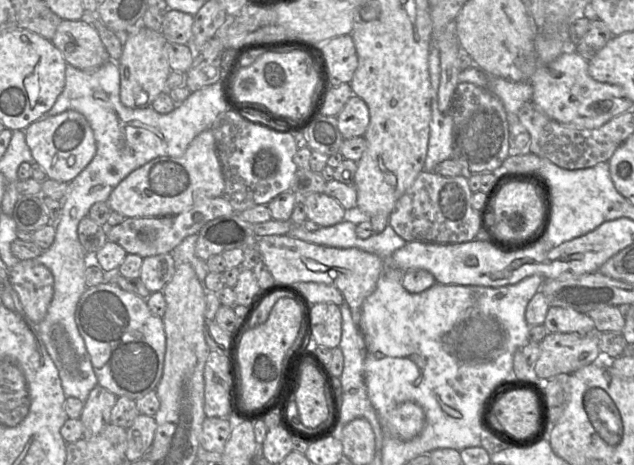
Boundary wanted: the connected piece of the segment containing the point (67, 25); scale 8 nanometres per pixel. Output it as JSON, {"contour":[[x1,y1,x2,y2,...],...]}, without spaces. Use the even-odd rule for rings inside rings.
{"contour":[[88,19,61,20,52,42,68,64,83,71,96,70,110,60,97,30]]}

